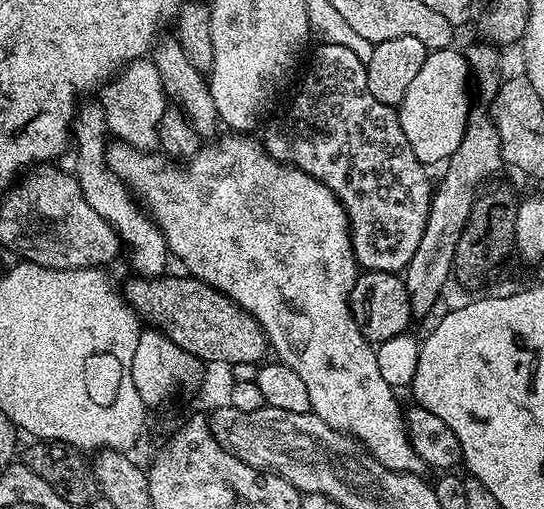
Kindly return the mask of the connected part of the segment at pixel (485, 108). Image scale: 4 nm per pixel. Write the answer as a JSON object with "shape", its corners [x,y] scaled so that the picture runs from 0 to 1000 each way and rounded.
{"shape":[[[893,83],[879,84],[855,94],[871,181],[855,263],[840,295],[833,295],[833,303],[818,316],[818,328],[813,332],[814,348],[809,350],[807,361],[803,354],[798,363],[789,420],[781,436],[781,460],[774,460],[774,475],[767,475],[767,499],[759,499],[759,507],[748,517],[744,528],[748,576],[756,587],[756,617],[763,625],[781,619],[805,593],[814,556],[822,548],[825,552],[831,548],[840,475],[847,468],[858,434],[866,430],[866,407],[873,403],[877,383],[873,367],[893,346],[903,346],[915,330],[926,328],[921,271],[914,263],[910,232],[903,226],[910,187],[917,183],[917,167],[928,155],[926,143],[917,143],[919,96]]]}

